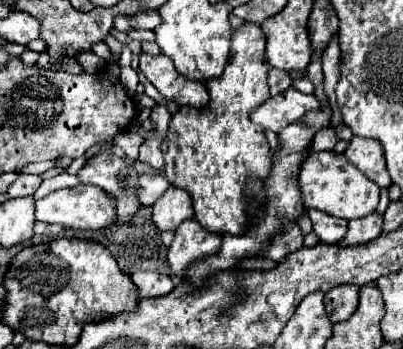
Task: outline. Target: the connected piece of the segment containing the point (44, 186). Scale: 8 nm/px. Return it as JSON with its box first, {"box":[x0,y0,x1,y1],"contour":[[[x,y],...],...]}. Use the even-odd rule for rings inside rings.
{"box":[33,173,80,201],"contour":[[[62,173],[53,178],[43,180],[39,188],[33,194],[33,198],[37,201],[44,198],[49,192],[63,188],[73,188],[78,184],[80,184],[80,181],[78,181],[77,175]]]}

